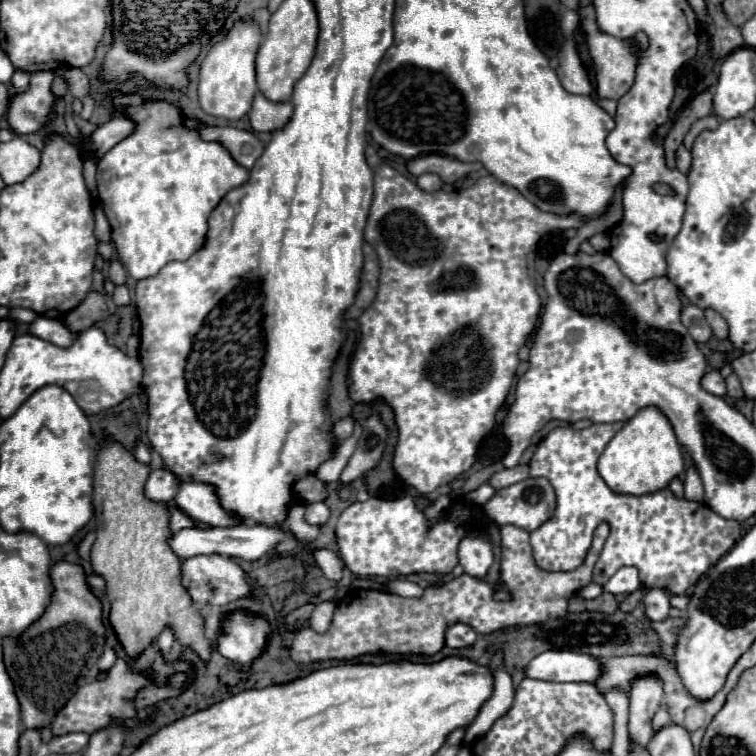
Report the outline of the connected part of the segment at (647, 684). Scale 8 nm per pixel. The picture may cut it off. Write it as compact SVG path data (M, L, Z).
M655 677L635 679L633 689L629 691L631 711L629 711L629 735L633 743L647 745L653 737L651 721L663 701L661 681Z

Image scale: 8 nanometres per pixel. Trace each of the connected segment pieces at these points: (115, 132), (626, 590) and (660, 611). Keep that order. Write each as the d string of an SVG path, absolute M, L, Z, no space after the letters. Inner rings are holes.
M117 117L117 119L111 119L109 123L101 125L89 139L89 145L91 149L101 157L105 155L111 147L115 147L119 141L123 141L125 137L133 135L137 123L129 117Z
M621 567L605 585L605 591L613 595L629 595L639 589L639 571L635 567Z
M651 589L645 597L643 597L643 605L645 605L645 613L651 621L663 621L669 615L669 595L663 589Z

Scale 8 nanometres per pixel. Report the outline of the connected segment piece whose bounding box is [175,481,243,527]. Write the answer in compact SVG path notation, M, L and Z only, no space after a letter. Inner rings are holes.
M185 481L175 497L175 503L189 517L211 527L235 527L243 523L239 515L225 511L221 503L217 503L217 491L215 487L209 487L209 483Z

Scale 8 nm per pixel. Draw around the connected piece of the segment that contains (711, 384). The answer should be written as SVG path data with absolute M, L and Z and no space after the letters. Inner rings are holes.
M717 369L705 373L703 379L701 379L701 383L703 383L703 387L705 387L709 393L713 393L713 395L723 397L723 395L727 393L727 389L725 389L725 379L721 377L721 373L719 373Z

